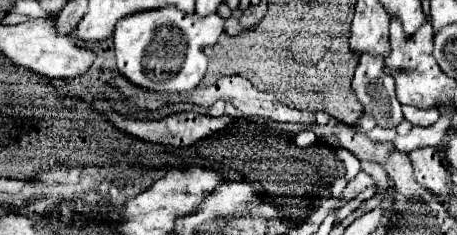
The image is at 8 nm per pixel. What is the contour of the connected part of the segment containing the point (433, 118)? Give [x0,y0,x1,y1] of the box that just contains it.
[404,106,441,126]

